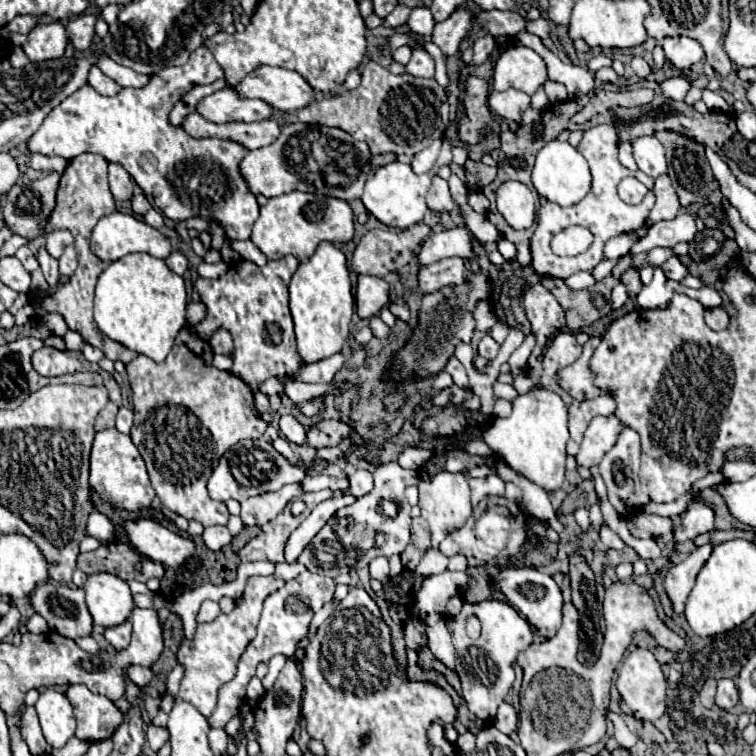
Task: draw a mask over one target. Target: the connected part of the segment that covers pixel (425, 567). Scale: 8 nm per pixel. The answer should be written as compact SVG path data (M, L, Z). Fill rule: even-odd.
M428 548L426 554L422 556L420 564L416 566L416 574L420 574L422 577L437 575L444 572L446 566L448 566L448 558L440 550Z

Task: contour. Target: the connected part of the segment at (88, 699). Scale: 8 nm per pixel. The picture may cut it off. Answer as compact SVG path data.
M72 684L66 696L74 708L78 722L76 738L84 742L98 742L112 736L112 732L122 724L124 714L106 696L90 692L82 684Z

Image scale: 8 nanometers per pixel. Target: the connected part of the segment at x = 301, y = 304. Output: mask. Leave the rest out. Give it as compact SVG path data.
M322 242L314 256L300 262L300 268L290 282L290 312L294 318L296 346L302 362L320 362L342 350L350 334L354 296L346 258L334 244Z

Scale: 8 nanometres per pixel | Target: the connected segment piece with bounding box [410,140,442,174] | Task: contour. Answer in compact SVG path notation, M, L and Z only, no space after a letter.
M434 140L428 148L424 148L422 152L418 152L414 158L412 158L412 170L416 174L424 174L432 168L432 164L436 162L438 154L440 154L440 146L442 146L442 140Z

